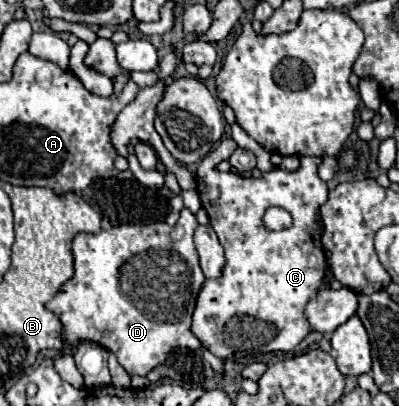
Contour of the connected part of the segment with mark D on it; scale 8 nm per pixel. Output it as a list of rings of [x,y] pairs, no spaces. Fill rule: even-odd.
[[[184,208],[176,226],[168,226],[166,222],[120,224],[98,234],[78,234],[72,242],[74,276],[62,286],[60,294],[48,302],[48,308],[60,316],[68,342],[78,344],[80,340],[90,340],[102,344],[118,356],[118,362],[130,376],[146,376],[152,368],[162,366],[174,348],[198,350],[200,342],[190,332],[190,322],[206,278],[200,270],[192,240],[196,226],[196,216]]]

